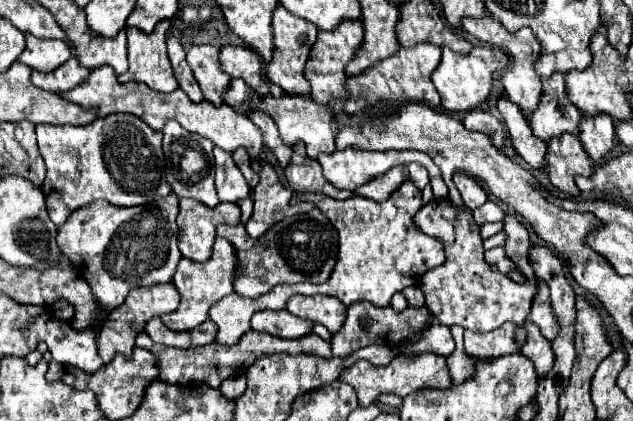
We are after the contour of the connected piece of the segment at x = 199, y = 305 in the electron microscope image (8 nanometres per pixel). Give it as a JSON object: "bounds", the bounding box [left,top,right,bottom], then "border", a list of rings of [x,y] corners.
{"bounds":[163,237,239,331],"border":[[[217,237],[213,245],[213,255],[205,263],[195,263],[191,259],[181,259],[179,267],[175,271],[173,283],[177,283],[177,291],[181,295],[181,303],[175,313],[163,315],[163,323],[173,331],[189,331],[197,325],[201,325],[207,319],[207,311],[223,297],[233,293],[233,279],[235,279],[235,265],[239,259],[235,257],[235,249],[227,239]]]}

